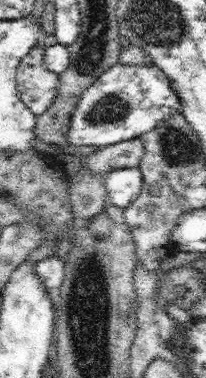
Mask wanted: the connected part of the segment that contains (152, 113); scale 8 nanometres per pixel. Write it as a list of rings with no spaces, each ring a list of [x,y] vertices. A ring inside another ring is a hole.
[[[120,63],[105,71],[93,82],[93,85],[89,85],[83,91],[75,109],[67,140],[71,145],[96,145],[97,147],[139,138],[139,135],[151,132],[164,120],[172,119],[176,111],[182,111],[181,100],[177,98],[177,92],[171,90],[171,82],[167,80],[161,68],[154,64],[125,66]]]

